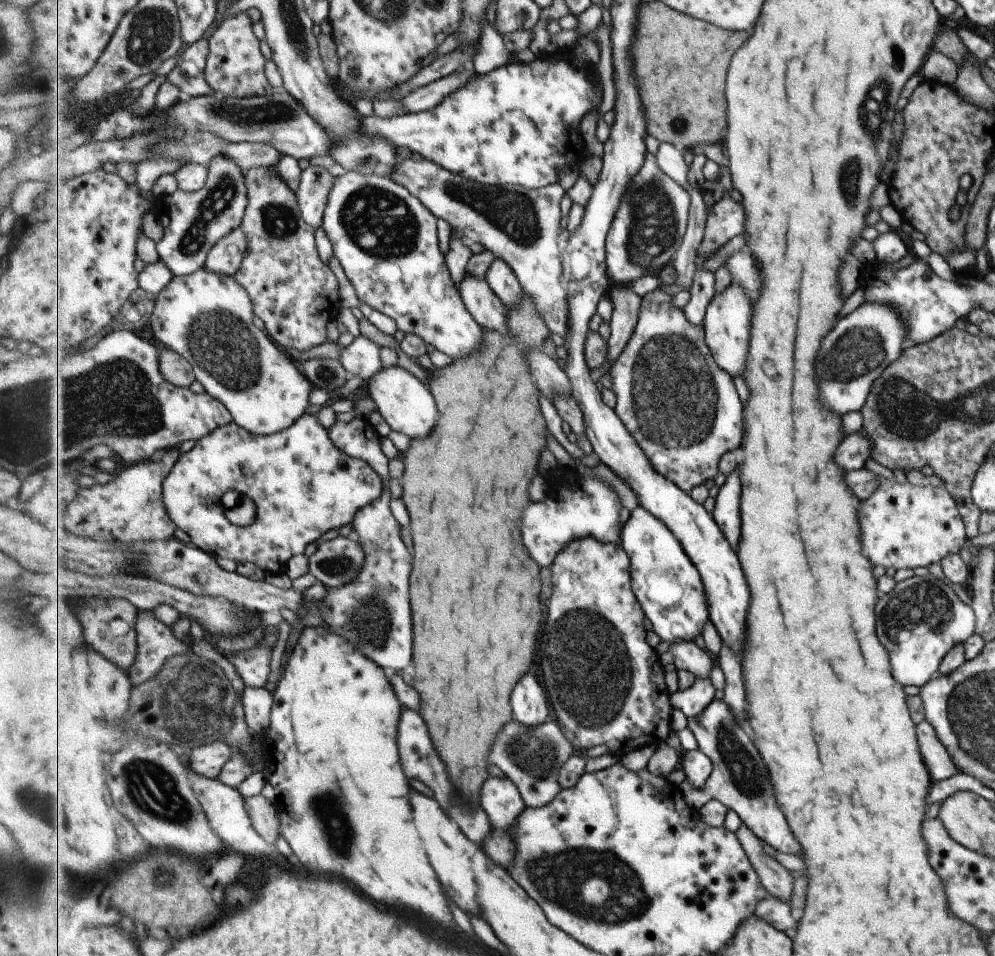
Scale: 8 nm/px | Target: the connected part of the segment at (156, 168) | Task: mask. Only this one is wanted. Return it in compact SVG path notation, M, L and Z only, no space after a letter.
M148 158L137 164L136 166L136 179L137 186L143 190L143 196L154 202L153 194L155 193L153 188L155 182L159 180L160 176L167 173L176 173L182 164L179 160L171 160L171 158Z

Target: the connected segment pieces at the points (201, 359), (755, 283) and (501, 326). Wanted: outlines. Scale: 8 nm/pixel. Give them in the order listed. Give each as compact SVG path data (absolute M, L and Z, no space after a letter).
M204 267L185 277L176 276L173 279L173 282L171 282L165 290L161 290L158 294L158 299L149 326L152 329L158 345L167 347L168 349L173 350L173 352L177 352L177 354L181 354L181 356L184 356L187 360L191 360L191 356L193 356L193 366L197 382L203 386L205 391L212 394L213 398L218 398L219 402L225 404L231 411L235 423L245 428L245 430L251 431L253 434L265 436L290 429L299 418L305 416L307 406L309 406L309 392L311 392L313 386L311 386L311 382L301 374L301 368L297 368L297 362L289 353L275 343L274 339L265 330L257 328L257 326L253 324L253 317L255 316L258 315L255 314L254 300L251 298L250 292L238 281L238 279L225 274L215 274L213 270L207 270L207 268Z
M743 248L739 252L731 254L724 264L731 270L732 280L735 284L743 286L747 294L751 294L751 304L757 304L761 298L763 278L761 278L761 266L753 252L749 248Z
M465 274L461 280L460 290L463 302L478 323L485 330L505 330L509 324L508 307L498 294L489 286L487 280Z

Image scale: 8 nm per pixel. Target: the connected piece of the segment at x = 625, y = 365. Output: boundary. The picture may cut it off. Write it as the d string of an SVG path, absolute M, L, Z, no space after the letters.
M660 288L655 289L642 296L642 299L643 306L641 306L633 336L631 336L627 348L623 350L623 354L619 356L619 360L615 362L613 372L611 372L611 374L613 374L612 389L615 391L617 398L617 406L615 406L614 409L619 415L619 418L622 418L625 426L630 430L630 434L634 435L635 440L639 442L639 446L646 452L655 470L657 470L659 474L663 474L665 478L671 479L671 482L678 483L679 488L690 493L694 488L697 488L697 486L710 485L713 478L720 472L720 462L723 456L727 453L735 452L735 448L741 446L741 442L743 442L743 432L745 432L745 430L743 430L743 428L745 428L745 426L743 426L743 420L745 420L745 418L743 418L743 404L741 404L741 398L739 398L739 394L737 394L733 376L719 366L711 352L710 346L707 344L705 326L703 324L701 326L691 324L691 322L685 318L683 308L673 306L673 302L671 302L673 298L667 294L665 290Z

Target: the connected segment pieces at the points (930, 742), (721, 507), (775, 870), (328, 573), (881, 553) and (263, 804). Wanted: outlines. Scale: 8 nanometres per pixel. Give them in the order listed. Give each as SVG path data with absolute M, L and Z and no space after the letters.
M923 719L915 726L915 732L917 732L919 752L921 752L923 764L927 766L930 778L935 782L941 782L941 780L947 780L951 776L955 776L958 770L949 760L941 742L937 740L931 724Z
M743 448L737 450L737 458L741 460L739 468L728 476L725 486L721 486L713 511L715 522L718 522L722 532L727 534L731 546L739 546L741 542L741 466L745 460Z
M745 823L736 833L739 842L742 842L743 850L746 850L751 864L755 867L755 872L769 894L789 903L793 896L793 884L796 880L793 878L793 874L783 864L779 864L775 857L771 857L765 852L763 841Z
M336 537L321 544L309 559L310 572L327 587L343 588L359 578L366 551L358 541Z
M879 475L875 492L870 494L869 498L860 500L858 516L862 524L863 553L871 563L885 568L927 568L947 555L958 553L967 539L954 498L943 487L913 486L909 482L899 484L895 477L884 478Z
M262 795L251 796L245 798L245 806L257 834L271 844L276 843L282 834L282 822L274 801Z

